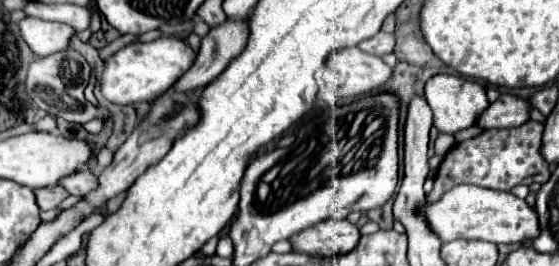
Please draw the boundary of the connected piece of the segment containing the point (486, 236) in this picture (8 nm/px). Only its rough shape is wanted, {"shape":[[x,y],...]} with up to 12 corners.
{"shape":[[462,184],[424,206],[442,242],[522,244],[538,214],[510,192]]}

